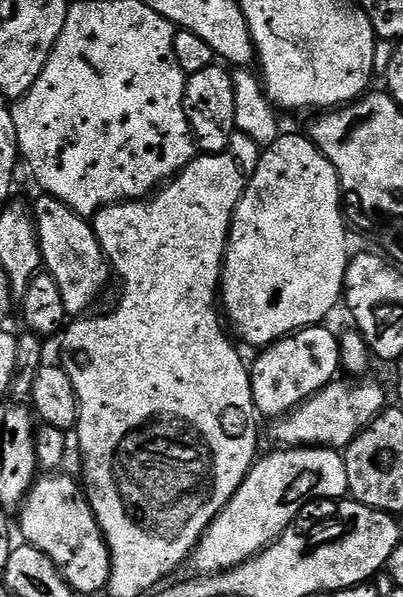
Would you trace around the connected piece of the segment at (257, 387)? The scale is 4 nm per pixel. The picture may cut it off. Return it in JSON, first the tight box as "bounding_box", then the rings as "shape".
{"bounding_box":[250,326,341,418],"shape":[[[313,326],[302,328],[299,332],[293,332],[290,336],[284,336],[269,344],[259,353],[256,361],[250,364],[250,386],[254,394],[254,406],[261,417],[272,416],[279,418],[295,408],[307,402],[315,394],[321,392],[327,384],[333,383],[341,371],[340,363],[340,336],[332,333],[328,326]]]}

